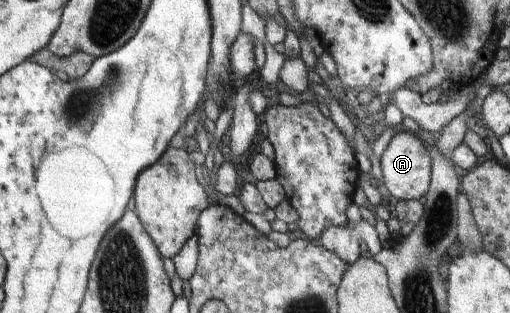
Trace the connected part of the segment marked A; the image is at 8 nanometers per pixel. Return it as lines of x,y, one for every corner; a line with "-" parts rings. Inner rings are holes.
397,129
380,158
384,186
398,200
420,200
428,192
431,182
431,166
429,147
419,134
409,133
407,129

